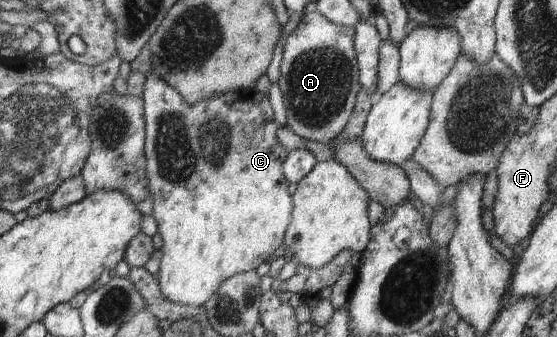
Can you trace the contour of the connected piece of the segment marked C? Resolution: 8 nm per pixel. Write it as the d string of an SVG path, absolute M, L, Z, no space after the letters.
M149 71L145 76L142 99L144 100L144 119L146 122L146 139L144 142L146 175L150 191L152 192L151 199L154 206L152 216L155 217L158 232L161 234L163 241L161 249L163 256L156 278L163 296L166 296L171 302L180 304L183 307L189 304L201 306L211 298L212 294L217 292L222 282L237 273L255 271L284 242L284 236L291 222L293 210L292 196L289 195L287 190L290 182L285 178L282 171L284 160L289 152L277 138L277 131L281 126L275 122L268 95L259 92L255 87L213 95L208 99L203 99L190 105L182 99L182 96L170 84L158 77L155 71Z

